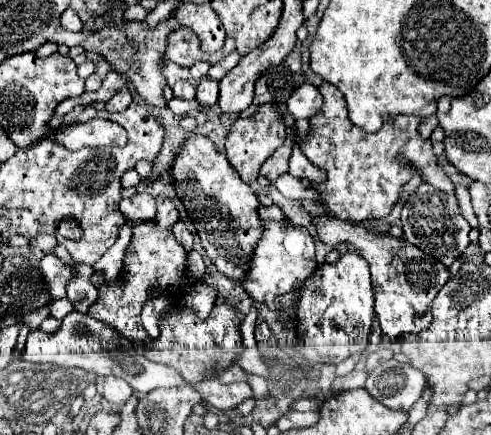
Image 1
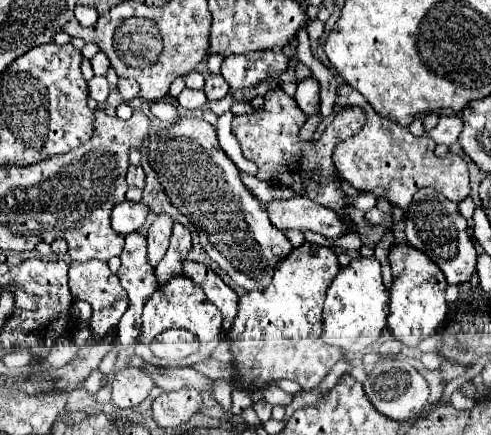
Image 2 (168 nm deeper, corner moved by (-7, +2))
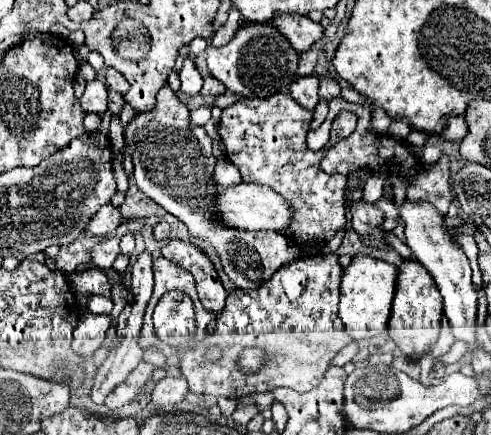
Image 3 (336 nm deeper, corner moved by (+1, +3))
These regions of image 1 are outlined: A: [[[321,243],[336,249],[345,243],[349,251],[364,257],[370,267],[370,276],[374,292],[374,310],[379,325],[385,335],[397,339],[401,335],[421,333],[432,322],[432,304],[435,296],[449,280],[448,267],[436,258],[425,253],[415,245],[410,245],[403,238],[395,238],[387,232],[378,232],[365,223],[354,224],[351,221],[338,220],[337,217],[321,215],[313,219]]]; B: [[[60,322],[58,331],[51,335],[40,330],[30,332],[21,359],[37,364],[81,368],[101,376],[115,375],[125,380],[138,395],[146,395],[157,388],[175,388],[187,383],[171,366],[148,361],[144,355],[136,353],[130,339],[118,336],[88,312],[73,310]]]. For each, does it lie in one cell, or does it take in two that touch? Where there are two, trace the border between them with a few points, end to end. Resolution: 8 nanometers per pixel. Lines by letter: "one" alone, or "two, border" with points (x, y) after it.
A: one
B: one

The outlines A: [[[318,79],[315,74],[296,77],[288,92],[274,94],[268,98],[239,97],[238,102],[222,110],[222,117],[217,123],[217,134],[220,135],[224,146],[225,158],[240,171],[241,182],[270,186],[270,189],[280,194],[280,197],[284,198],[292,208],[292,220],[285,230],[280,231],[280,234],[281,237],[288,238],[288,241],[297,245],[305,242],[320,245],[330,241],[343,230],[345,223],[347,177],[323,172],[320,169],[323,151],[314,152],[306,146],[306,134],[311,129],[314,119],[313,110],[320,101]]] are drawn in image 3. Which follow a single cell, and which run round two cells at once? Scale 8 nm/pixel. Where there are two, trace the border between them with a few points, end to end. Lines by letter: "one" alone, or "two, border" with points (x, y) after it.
A: two, border (288, 91), (296, 102), (312, 111)

